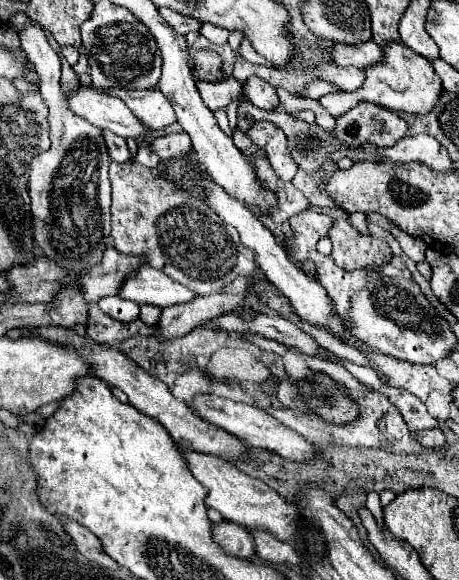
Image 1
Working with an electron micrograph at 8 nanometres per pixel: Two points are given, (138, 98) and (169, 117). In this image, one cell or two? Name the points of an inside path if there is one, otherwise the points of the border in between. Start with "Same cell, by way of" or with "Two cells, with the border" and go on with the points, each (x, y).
Same cell, by way of (150, 109)

